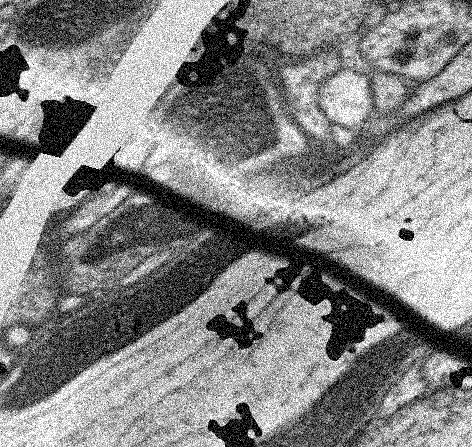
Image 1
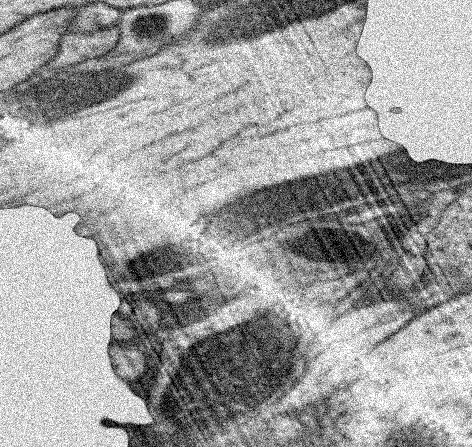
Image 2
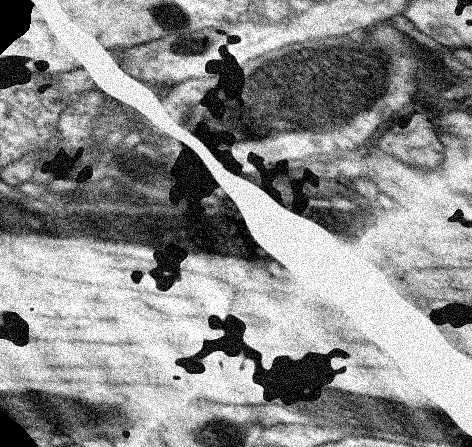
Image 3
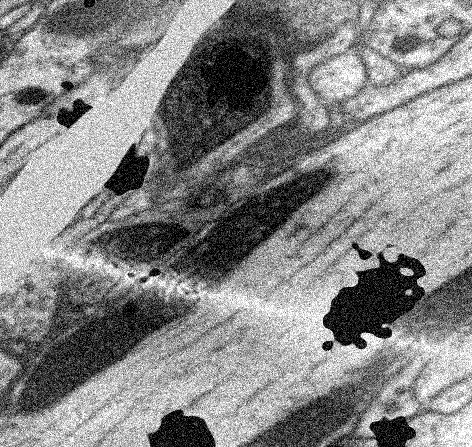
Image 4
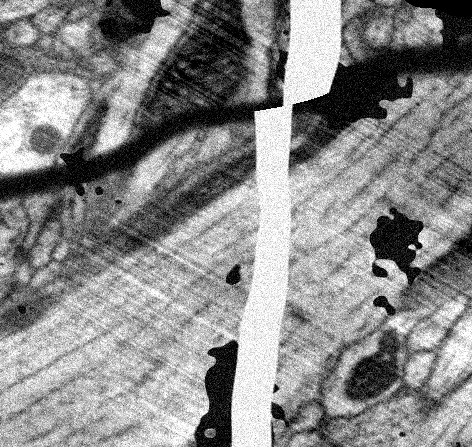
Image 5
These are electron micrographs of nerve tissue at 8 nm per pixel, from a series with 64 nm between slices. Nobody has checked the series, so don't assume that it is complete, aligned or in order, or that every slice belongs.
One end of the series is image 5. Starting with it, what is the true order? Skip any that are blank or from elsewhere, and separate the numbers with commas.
5, 3, 2, 4, 1

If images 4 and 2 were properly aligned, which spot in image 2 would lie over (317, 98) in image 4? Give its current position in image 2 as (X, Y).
(135, 344)

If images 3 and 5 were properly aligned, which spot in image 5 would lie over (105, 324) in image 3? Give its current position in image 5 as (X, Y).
(183, 331)

